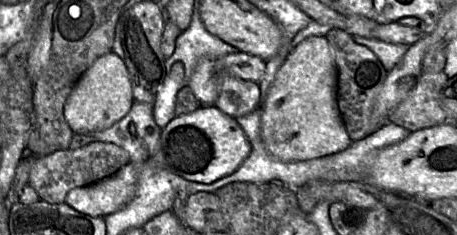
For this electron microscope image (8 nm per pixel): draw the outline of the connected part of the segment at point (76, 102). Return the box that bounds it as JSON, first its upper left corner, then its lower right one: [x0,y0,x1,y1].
[64,51,134,135]

